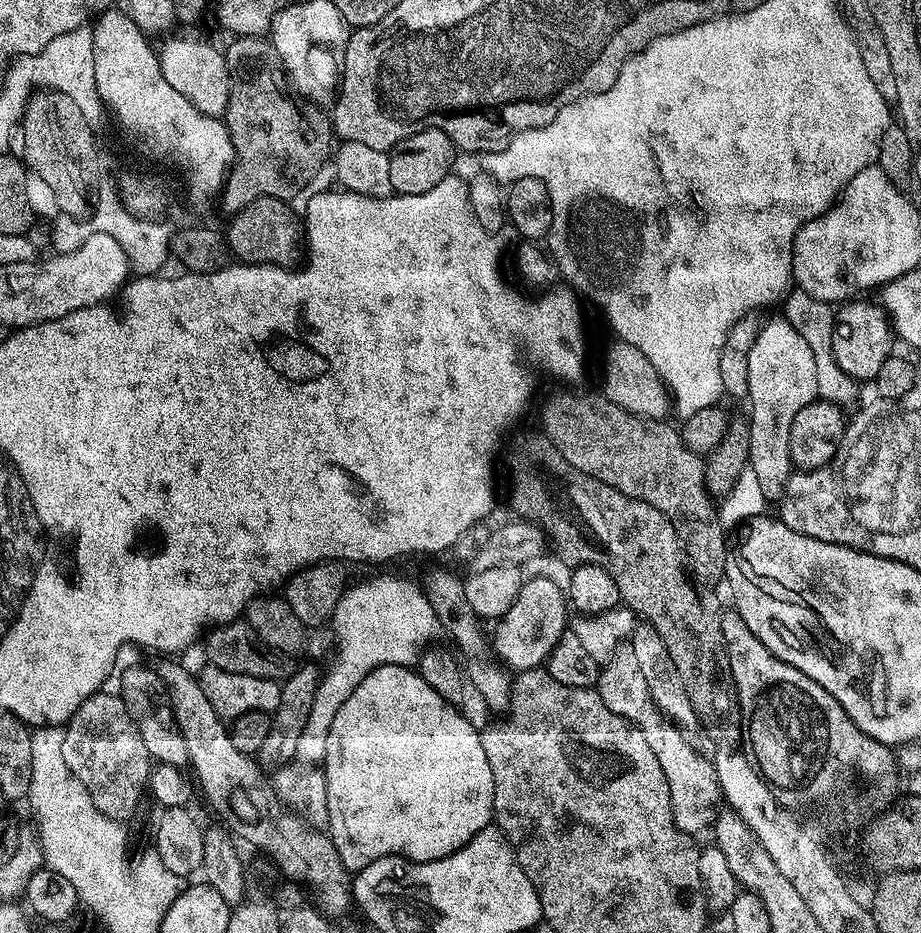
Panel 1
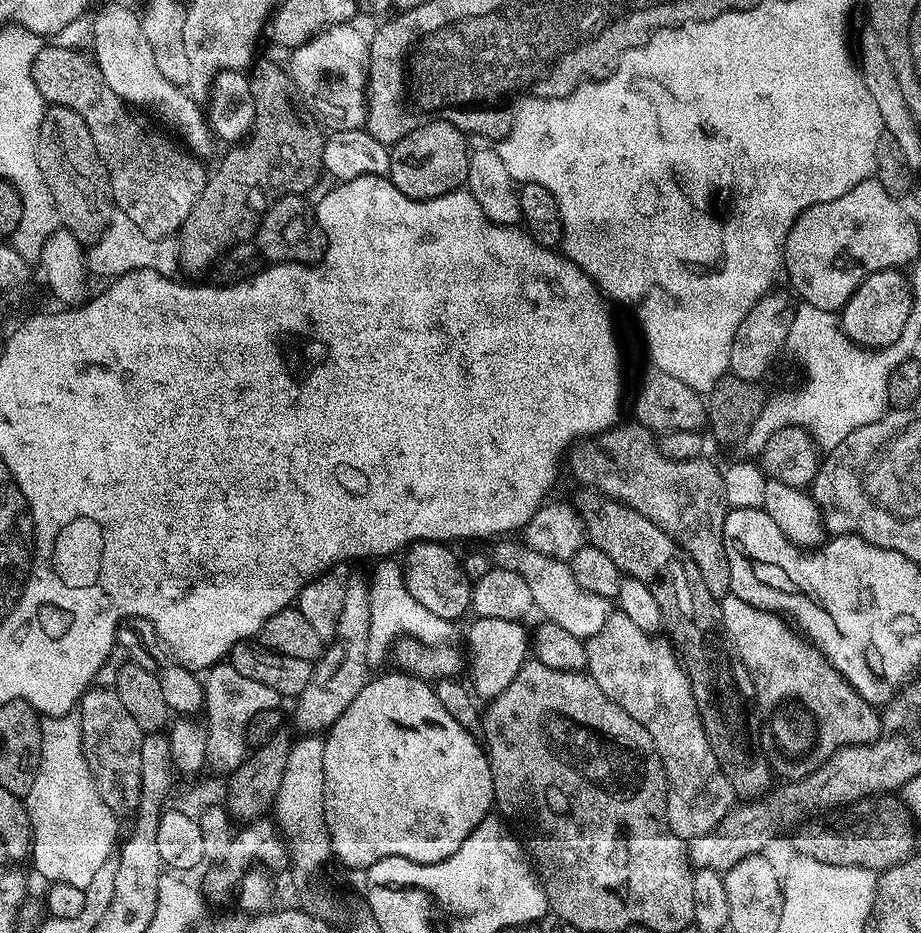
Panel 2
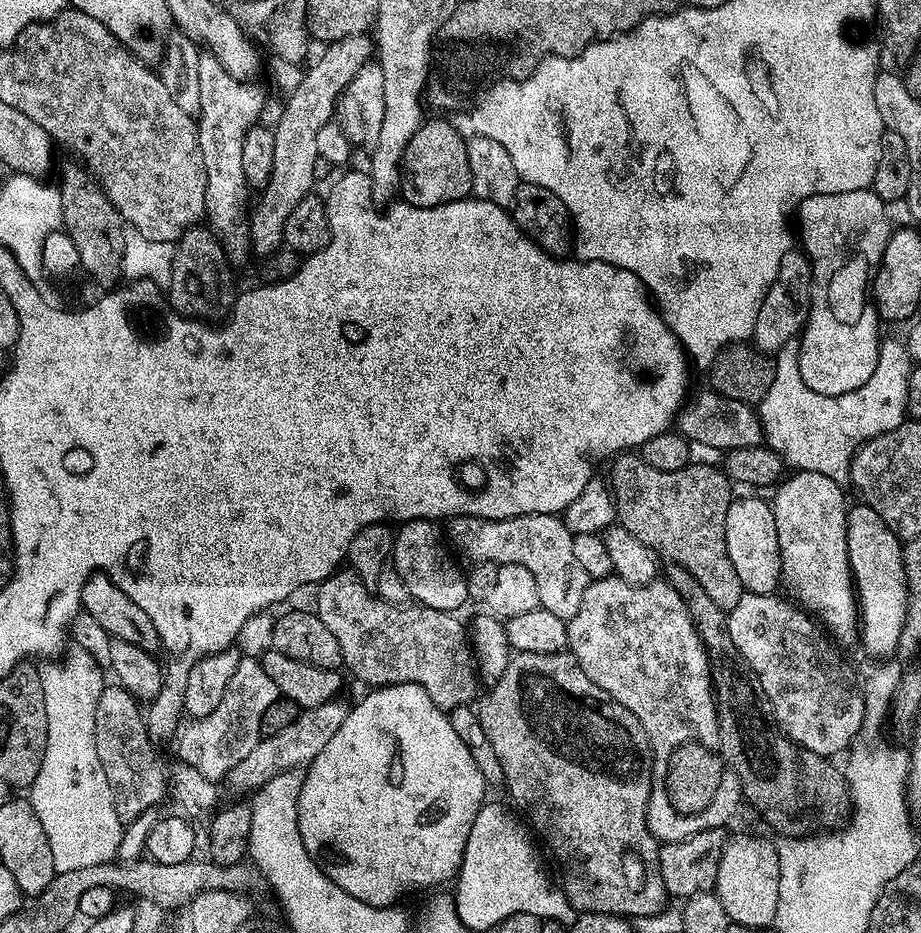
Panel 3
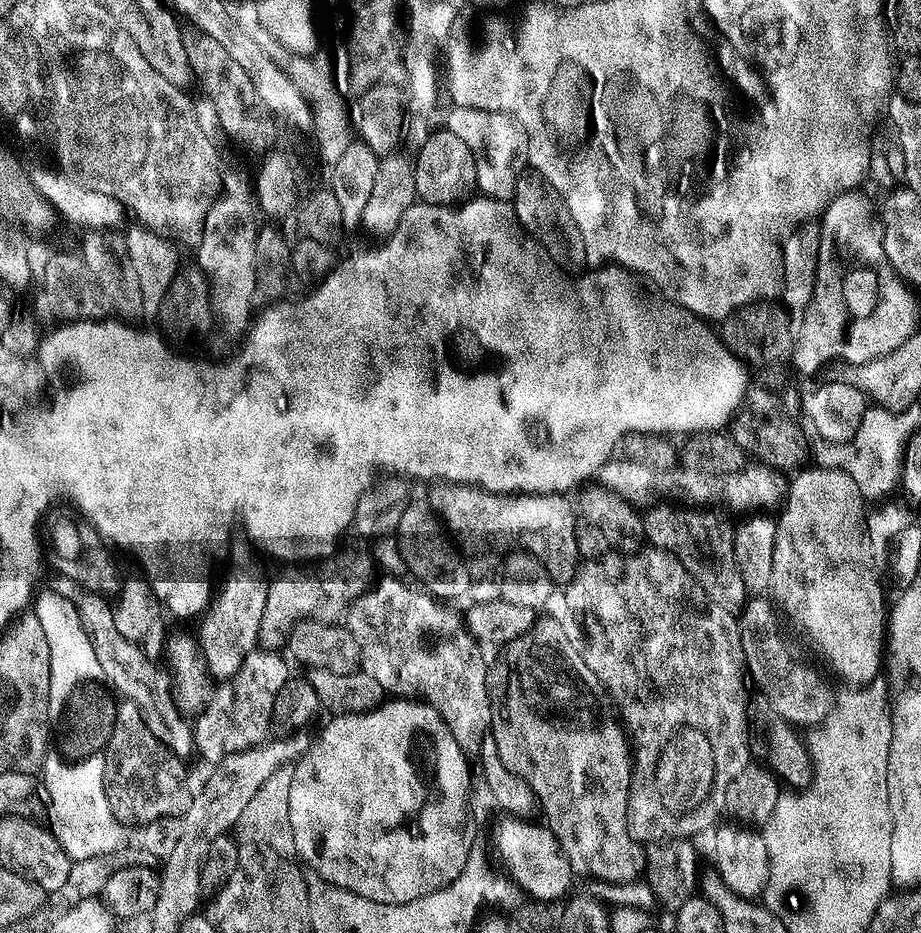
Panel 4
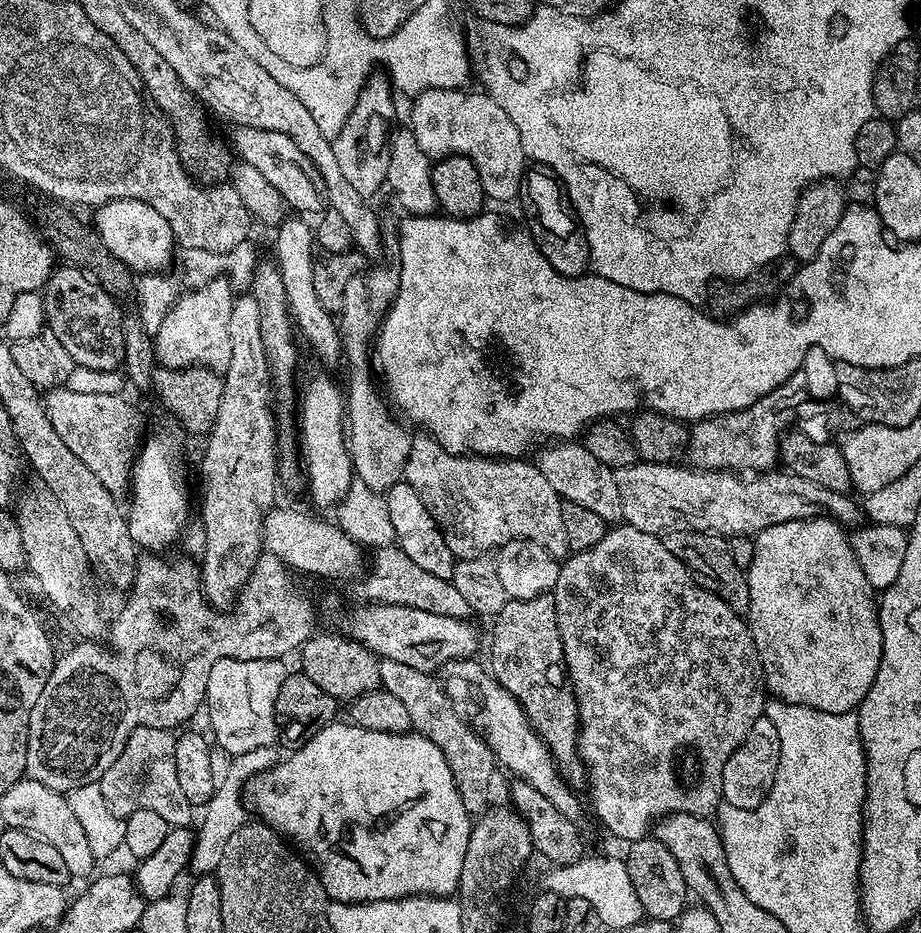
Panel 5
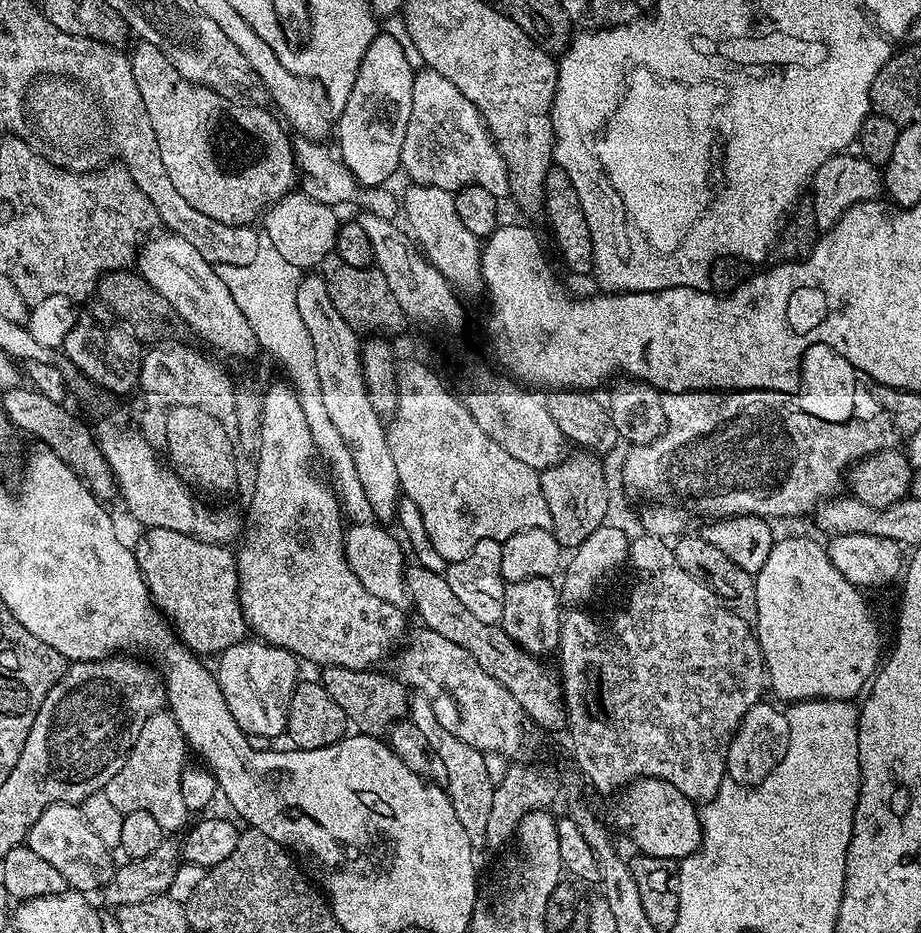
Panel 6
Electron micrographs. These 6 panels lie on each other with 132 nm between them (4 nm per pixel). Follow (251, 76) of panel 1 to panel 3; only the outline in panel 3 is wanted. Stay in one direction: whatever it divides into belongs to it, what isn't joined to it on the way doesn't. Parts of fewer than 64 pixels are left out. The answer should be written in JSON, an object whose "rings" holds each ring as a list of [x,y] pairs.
{"rings":[[[200,227],[186,229],[180,239],[175,241],[173,268],[166,287],[166,299],[181,316],[212,318],[208,316],[215,312],[223,313],[229,303],[227,288],[230,264],[226,259],[224,245],[218,242],[217,233],[211,227]]]}

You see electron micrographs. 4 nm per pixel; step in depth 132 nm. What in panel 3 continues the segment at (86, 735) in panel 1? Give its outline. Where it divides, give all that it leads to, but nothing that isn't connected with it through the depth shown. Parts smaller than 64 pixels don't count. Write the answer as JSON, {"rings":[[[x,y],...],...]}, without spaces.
{"rings":[[[112,682],[102,690],[102,698],[98,698],[98,710],[94,710],[98,762],[102,762],[102,774],[106,774],[114,810],[121,822],[153,811],[157,807],[155,804],[166,796],[166,772],[160,769],[157,749],[148,737],[148,726],[142,712],[140,716],[139,707],[141,705],[135,697],[118,683]]]}

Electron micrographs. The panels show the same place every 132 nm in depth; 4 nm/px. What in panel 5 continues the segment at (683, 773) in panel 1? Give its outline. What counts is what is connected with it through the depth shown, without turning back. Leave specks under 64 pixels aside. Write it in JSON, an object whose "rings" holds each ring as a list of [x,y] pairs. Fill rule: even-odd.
{"rings":[[[623,522],[609,527],[604,533],[602,542],[581,552],[572,552],[561,563],[554,595],[558,634],[562,638],[564,651],[564,667],[568,673],[568,683],[572,686],[572,693],[576,695],[576,705],[580,715],[580,737],[576,745],[580,748],[587,785],[590,788],[592,786],[592,792],[596,795],[592,808],[596,811],[601,826],[610,835],[624,840],[623,842],[631,842],[645,839],[655,821],[674,812],[688,812],[692,816],[707,817],[710,809],[715,810],[722,803],[722,766],[726,766],[726,758],[730,758],[730,754],[738,750],[746,734],[750,734],[750,726],[754,726],[754,722],[758,722],[758,718],[764,715],[766,703],[764,677],[760,671],[760,659],[745,617],[730,606],[726,606],[722,598],[718,598],[713,592],[701,586],[696,577],[688,571],[688,567],[678,558],[674,558],[670,550],[666,550],[663,539],[657,533],[638,530]],[[683,748],[693,748],[697,758],[700,759],[700,777],[696,780],[696,789],[693,792],[683,792],[676,785],[676,755]]]}

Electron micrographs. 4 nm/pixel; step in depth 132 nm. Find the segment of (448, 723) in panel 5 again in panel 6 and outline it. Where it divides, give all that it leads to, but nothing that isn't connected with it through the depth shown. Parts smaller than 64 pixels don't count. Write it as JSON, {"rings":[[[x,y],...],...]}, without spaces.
{"rings":[[[416,694],[411,697],[410,719],[414,726],[418,726],[418,730],[422,730],[422,735],[429,740],[430,746],[434,746],[438,758],[442,758],[442,763],[446,766],[446,791],[454,806],[454,814],[458,814],[458,822],[462,822],[462,830],[466,830],[474,846],[483,845],[486,820],[490,818],[490,806],[494,803],[496,789],[490,770],[486,770],[485,753],[474,746],[466,746],[462,738],[454,738],[454,734],[450,734],[450,730],[446,730],[446,726],[438,722],[436,709],[426,696]]]}

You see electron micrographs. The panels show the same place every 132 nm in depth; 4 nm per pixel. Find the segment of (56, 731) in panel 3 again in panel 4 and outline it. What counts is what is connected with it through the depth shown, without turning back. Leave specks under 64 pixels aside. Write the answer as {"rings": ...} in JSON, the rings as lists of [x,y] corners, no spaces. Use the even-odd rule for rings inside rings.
{"rings":[[[37,591],[34,596],[34,611],[46,633],[46,646],[50,646],[50,686],[53,693],[67,693],[83,682],[99,681],[102,666],[98,666],[98,658],[94,658],[94,648],[90,646],[88,635],[80,626],[73,601],[67,600],[60,592]],[[97,754],[77,762],[49,763],[42,772],[42,788],[48,791],[50,830],[72,861],[98,858],[98,854],[125,851],[129,829],[110,810],[104,789],[104,758]]]}

